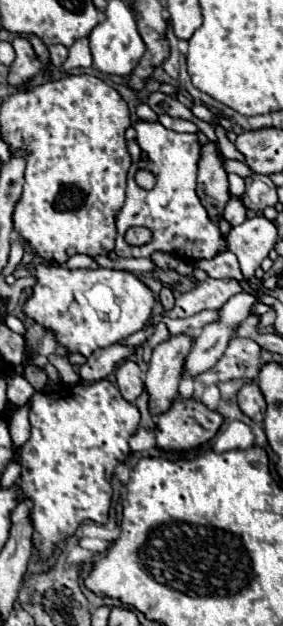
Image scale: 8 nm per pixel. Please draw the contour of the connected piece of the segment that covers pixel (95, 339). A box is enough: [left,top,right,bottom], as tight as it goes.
[25,264,153,356]

